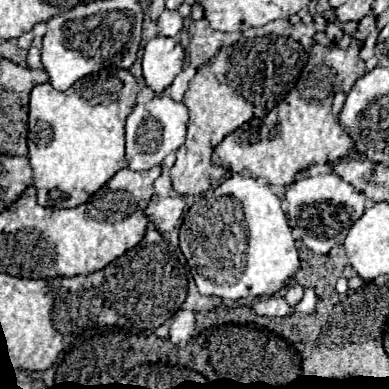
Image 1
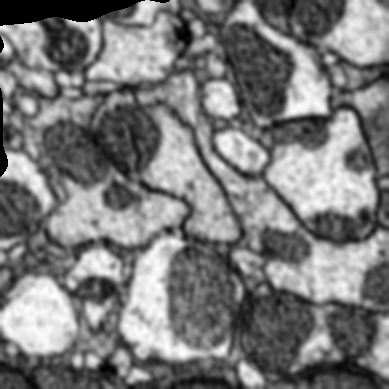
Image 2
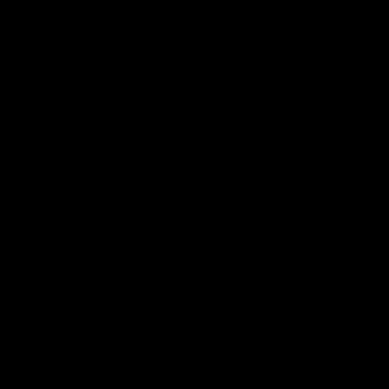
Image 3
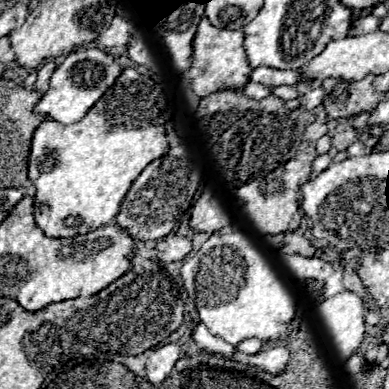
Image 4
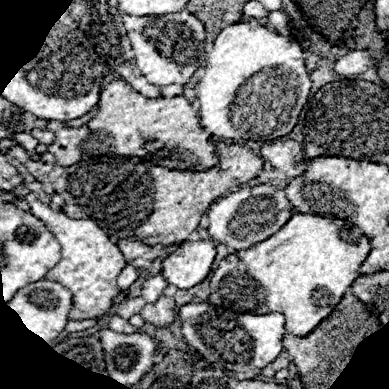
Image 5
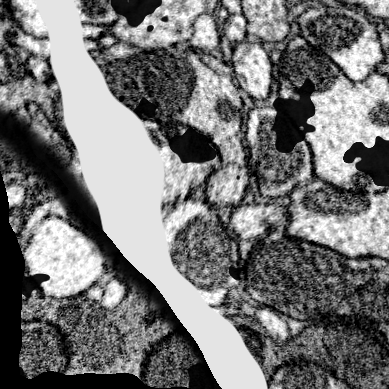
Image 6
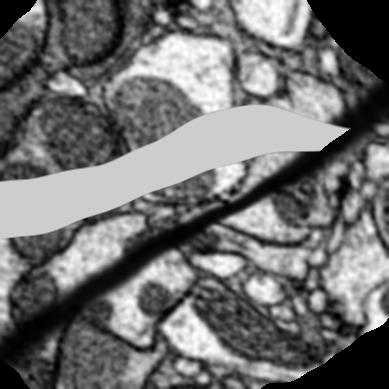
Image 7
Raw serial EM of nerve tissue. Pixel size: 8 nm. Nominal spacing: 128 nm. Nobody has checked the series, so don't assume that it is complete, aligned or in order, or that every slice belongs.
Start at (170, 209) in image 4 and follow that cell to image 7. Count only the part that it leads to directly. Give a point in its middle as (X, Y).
(220, 264)

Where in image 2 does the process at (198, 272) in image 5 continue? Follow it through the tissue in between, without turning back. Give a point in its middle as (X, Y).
(220, 100)

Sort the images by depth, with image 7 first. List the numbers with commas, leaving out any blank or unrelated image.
7, 2, 1, 5, 6, 4

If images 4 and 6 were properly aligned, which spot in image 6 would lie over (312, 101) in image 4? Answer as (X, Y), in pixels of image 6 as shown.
(40, 75)

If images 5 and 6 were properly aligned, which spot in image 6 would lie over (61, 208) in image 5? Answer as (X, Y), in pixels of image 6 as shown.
(104, 47)

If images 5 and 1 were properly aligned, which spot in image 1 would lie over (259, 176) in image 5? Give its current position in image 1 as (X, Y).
(169, 179)

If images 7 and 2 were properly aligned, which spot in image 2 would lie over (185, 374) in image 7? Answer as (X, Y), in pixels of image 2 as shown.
(332, 68)

